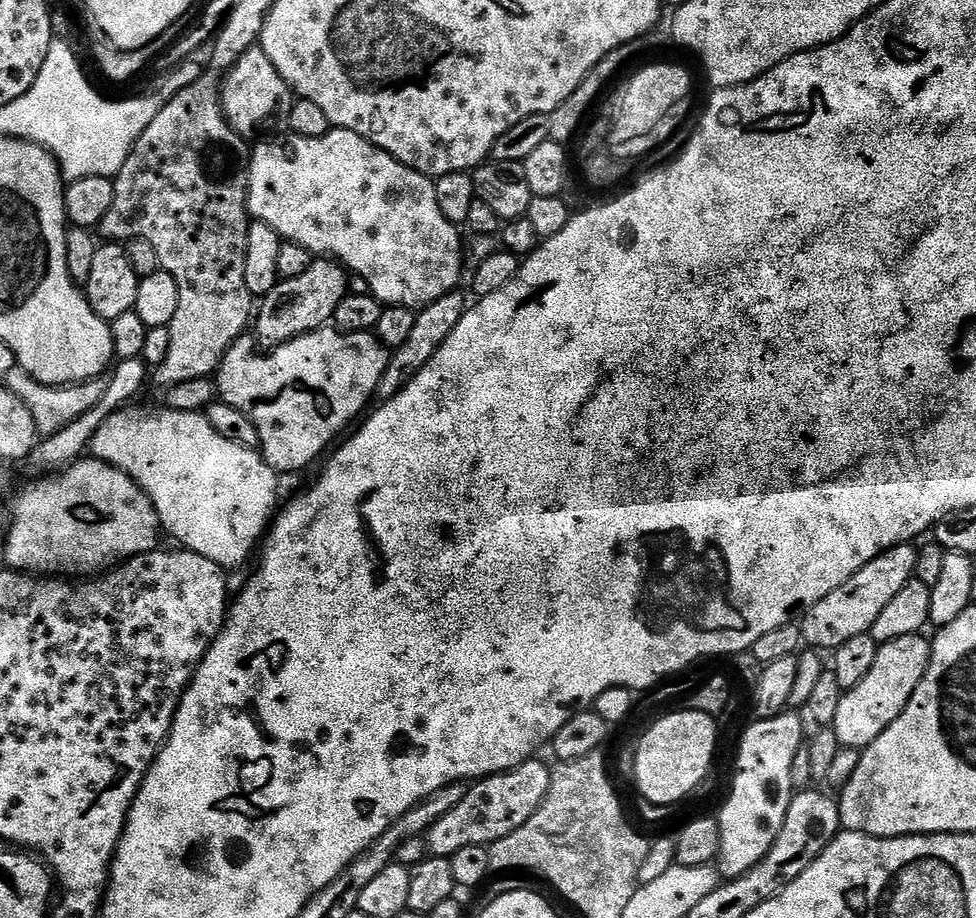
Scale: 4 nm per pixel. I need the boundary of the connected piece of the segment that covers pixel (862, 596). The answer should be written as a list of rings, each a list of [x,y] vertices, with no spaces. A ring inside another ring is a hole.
[[[910,543],[894,546],[874,558],[874,562],[862,566],[854,578],[842,582],[838,590],[830,590],[822,602],[803,613],[799,625],[804,644],[812,650],[835,650],[842,646],[842,642],[850,642],[850,638],[869,635],[878,614],[882,614],[882,610],[898,595],[898,590],[906,586],[906,582],[914,579],[917,562],[917,545]]]

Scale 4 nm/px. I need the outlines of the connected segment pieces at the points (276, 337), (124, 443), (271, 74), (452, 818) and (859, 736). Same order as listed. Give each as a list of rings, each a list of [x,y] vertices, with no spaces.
[[[328,258],[313,259],[306,274],[298,274],[298,278],[280,280],[259,301],[254,312],[254,336],[267,346],[285,344],[302,334],[312,332],[316,328],[325,327],[331,321],[334,310],[338,310],[338,302],[349,291],[345,269]]]
[[[121,410],[108,419],[106,463],[127,475],[148,495],[148,500],[160,519],[161,529],[167,535],[169,532],[180,543],[177,545],[181,549],[202,558],[210,558],[210,562],[225,570],[242,567],[251,558],[252,551],[255,548],[257,551],[277,511],[277,472],[264,461],[259,451],[242,450],[242,446],[226,442],[222,434],[214,434],[214,426],[210,426],[210,422],[201,413],[163,410],[164,412],[156,412],[153,416],[143,416],[140,412],[132,411]]]
[[[259,46],[242,54],[235,66],[228,69],[220,90],[220,106],[224,116],[241,138],[249,138],[255,132],[264,132],[267,128],[272,132],[283,129],[288,123],[293,99],[292,89],[284,81],[282,74],[274,70],[274,62],[266,58]]]
[[[533,758],[522,762],[517,768],[509,772],[500,772],[497,776],[486,776],[475,781],[469,787],[466,798],[450,810],[434,826],[430,826],[426,833],[426,848],[431,855],[447,856],[451,858],[458,854],[458,850],[466,850],[466,846],[485,846],[506,838],[506,834],[514,834],[542,806],[546,798],[546,790],[550,790],[552,768],[544,765],[540,758]]]
[[[917,634],[906,638],[894,638],[894,642],[886,642],[877,647],[874,666],[870,666],[870,674],[866,674],[866,678],[862,678],[862,682],[858,682],[858,686],[847,689],[838,702],[838,710],[834,715],[831,729],[836,733],[841,748],[857,750],[869,748],[899,718],[902,710],[906,710],[914,690],[918,690],[918,686],[926,674],[932,657],[932,646],[929,637],[926,637],[927,635]]]

